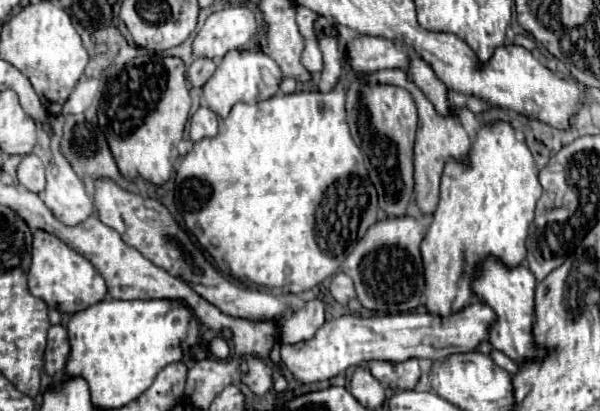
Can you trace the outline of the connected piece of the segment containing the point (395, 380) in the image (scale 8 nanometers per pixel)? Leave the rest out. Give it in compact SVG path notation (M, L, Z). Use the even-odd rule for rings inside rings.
M407 359L403 363L389 363L389 361L371 361L369 363L371 373L393 391L405 391L415 389L421 369L417 359Z

